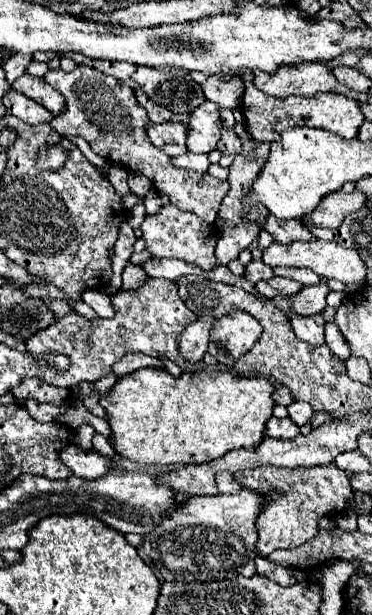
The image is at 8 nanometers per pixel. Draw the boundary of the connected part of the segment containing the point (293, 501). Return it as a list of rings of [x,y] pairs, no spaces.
[[[333,463],[317,465],[317,467],[255,467],[237,473],[239,481],[245,489],[259,491],[261,495],[273,495],[273,503],[269,503],[257,521],[259,555],[269,555],[275,549],[291,549],[309,541],[317,535],[317,521],[325,515],[333,515],[345,511],[347,503],[353,499],[349,475],[337,469]]]

